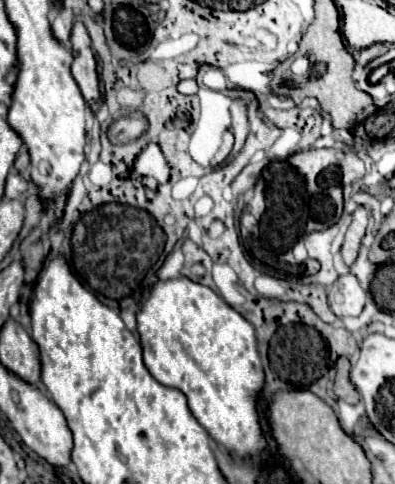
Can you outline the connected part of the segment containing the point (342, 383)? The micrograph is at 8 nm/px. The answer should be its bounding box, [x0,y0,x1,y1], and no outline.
[335,357,359,403]

